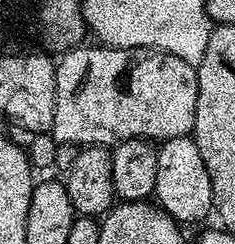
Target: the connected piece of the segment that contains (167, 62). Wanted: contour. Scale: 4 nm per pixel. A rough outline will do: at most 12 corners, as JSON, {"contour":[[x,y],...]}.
{"contour":[[72,48],[54,143],[188,135],[196,65],[155,48]]}

